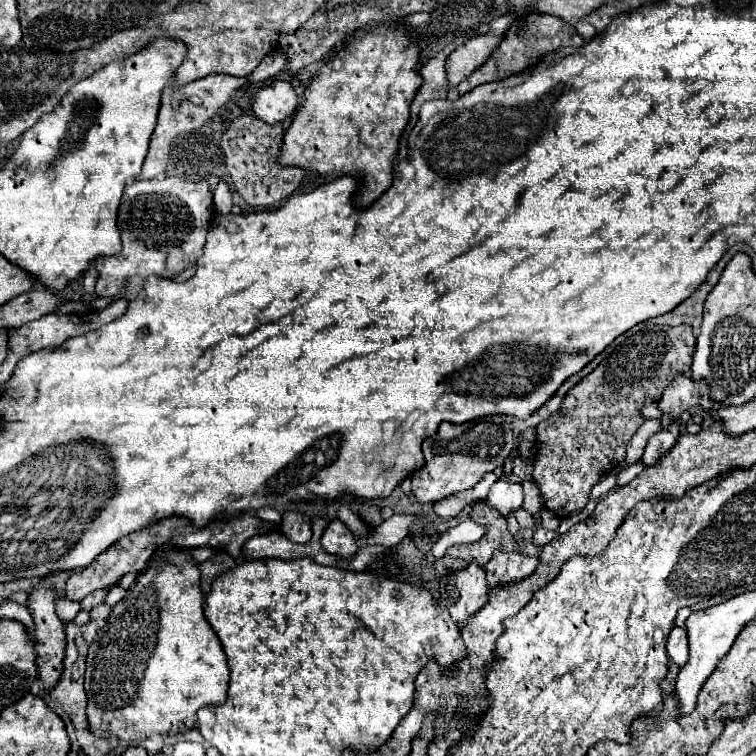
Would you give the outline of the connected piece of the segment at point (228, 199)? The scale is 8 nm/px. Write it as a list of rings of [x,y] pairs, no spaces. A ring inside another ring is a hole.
[[[221,180],[215,188],[215,208],[221,214],[229,214],[231,206],[233,206],[233,188],[229,182]]]

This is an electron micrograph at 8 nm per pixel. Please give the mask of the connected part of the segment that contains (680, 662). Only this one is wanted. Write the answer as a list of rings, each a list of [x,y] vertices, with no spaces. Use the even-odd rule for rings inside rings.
[[[675,626],[671,630],[671,634],[667,636],[667,654],[671,662],[675,662],[677,666],[685,666],[685,662],[689,660],[689,638],[685,628]]]

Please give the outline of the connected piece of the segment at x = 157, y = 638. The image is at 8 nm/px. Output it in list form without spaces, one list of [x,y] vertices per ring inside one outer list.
[[[163,546],[161,550],[157,550],[157,554],[149,560],[149,568],[145,572],[141,572],[135,580],[135,584],[127,590],[127,594],[123,596],[121,602],[117,602],[107,618],[107,626],[97,630],[97,636],[93,638],[91,646],[89,646],[89,656],[87,656],[87,672],[85,672],[85,692],[87,692],[87,720],[89,720],[89,728],[99,734],[99,736],[117,736],[119,740],[125,742],[135,742],[135,740],[143,740],[143,738],[151,738],[153,734],[177,734],[177,732],[187,732],[195,726],[195,714],[199,708],[207,706],[207,704],[223,704],[227,698],[227,684],[229,684],[229,668],[227,668],[227,658],[223,652],[223,646],[217,638],[217,634],[213,632],[213,628],[207,624],[207,620],[203,618],[203,592],[201,592],[201,570],[197,566],[197,562],[191,558],[189,552],[185,552],[183,548],[177,546]]]

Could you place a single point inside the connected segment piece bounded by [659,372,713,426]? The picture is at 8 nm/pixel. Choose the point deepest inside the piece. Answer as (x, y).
(683, 393)

